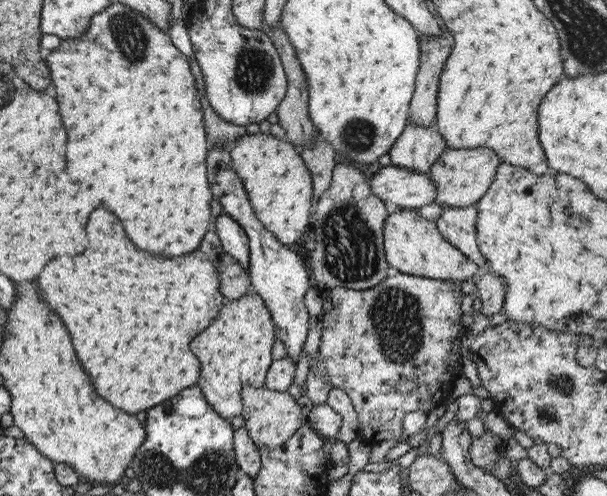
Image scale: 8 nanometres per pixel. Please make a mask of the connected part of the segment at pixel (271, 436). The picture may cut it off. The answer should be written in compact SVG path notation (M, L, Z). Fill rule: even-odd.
M243 386L241 398L243 427L246 428L248 438L254 442L254 446L258 449L262 446L266 446L270 450L273 447L279 447L294 434L301 424L305 423L296 399L286 391L276 392L276 390L268 390L264 386L259 389L254 386Z

